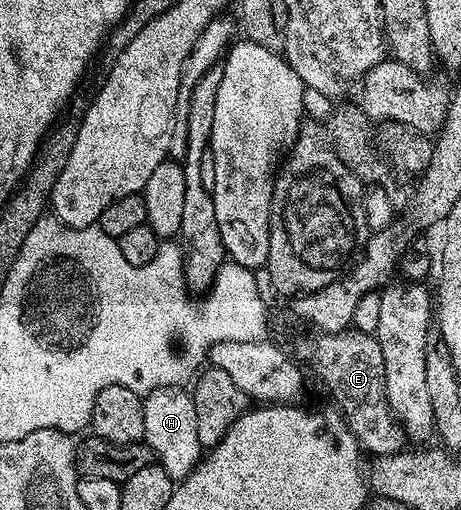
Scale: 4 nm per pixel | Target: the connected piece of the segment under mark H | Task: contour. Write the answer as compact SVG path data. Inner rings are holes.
M180 387L155 389L144 397L143 408L143 441L152 450L156 465L161 466L163 472L175 480L186 478L203 457L192 395Z

